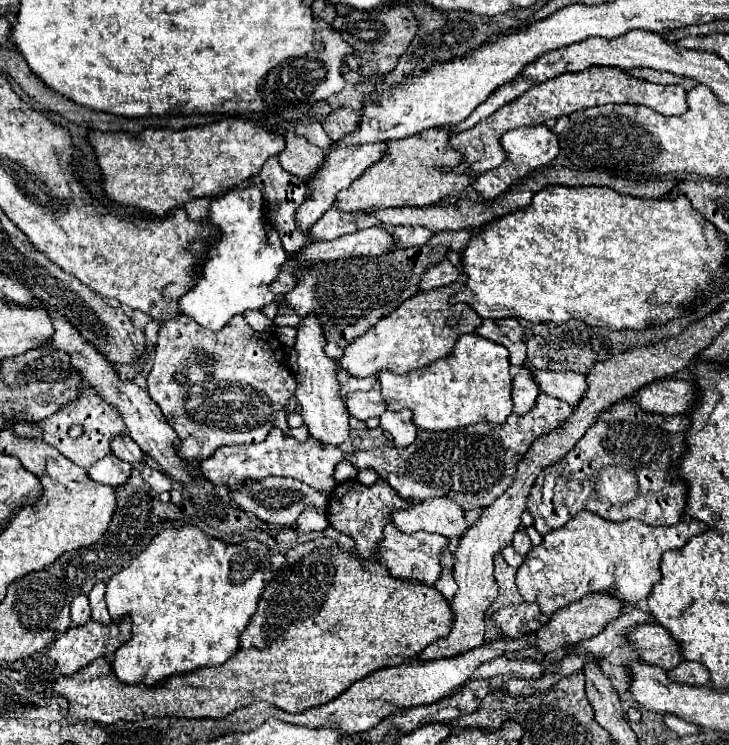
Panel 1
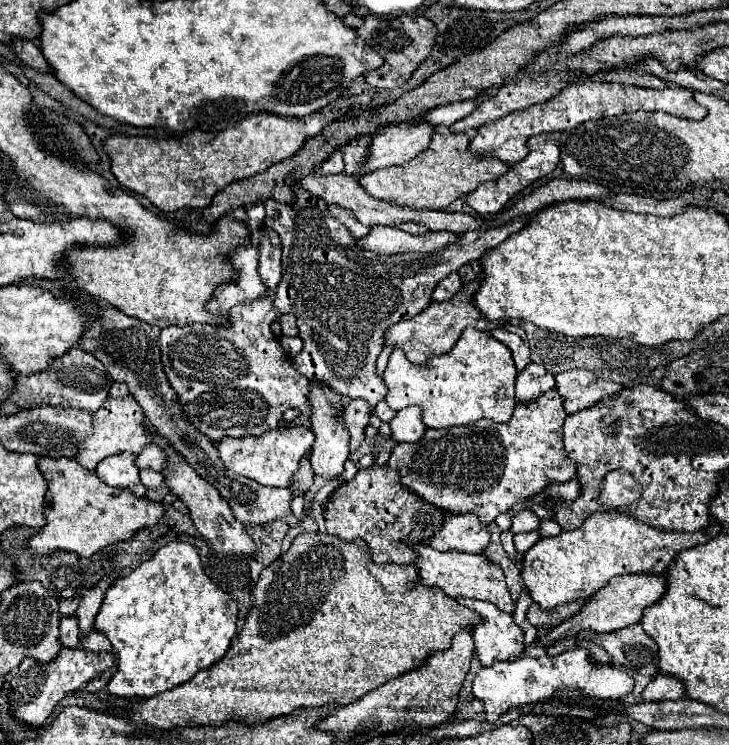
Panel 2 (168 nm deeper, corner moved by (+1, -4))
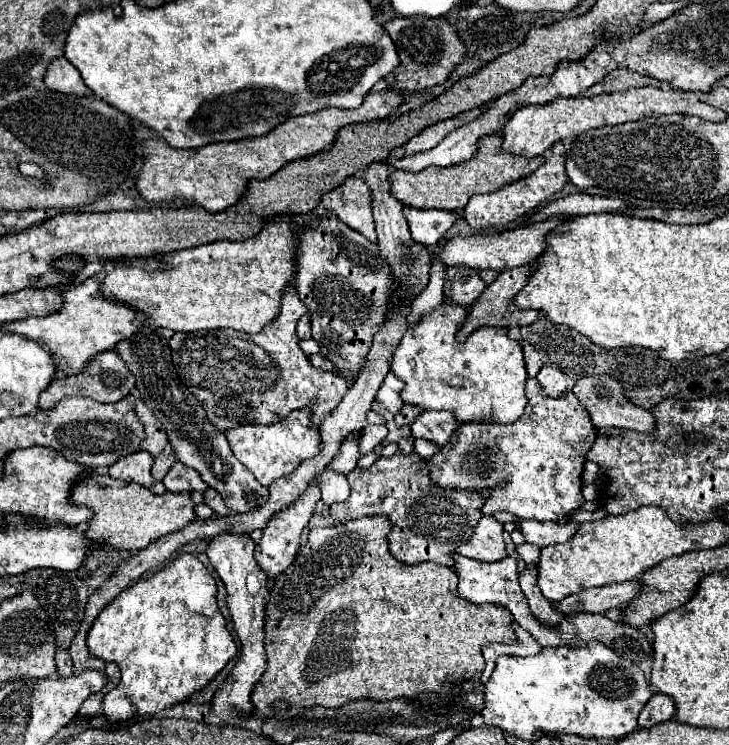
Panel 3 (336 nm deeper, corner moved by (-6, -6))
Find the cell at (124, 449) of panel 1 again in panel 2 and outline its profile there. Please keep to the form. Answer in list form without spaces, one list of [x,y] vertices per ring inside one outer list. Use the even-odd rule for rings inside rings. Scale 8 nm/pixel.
[[[147,444],[135,458],[135,466],[139,470],[143,468],[151,468],[151,470],[157,470],[161,472],[163,470],[163,464],[165,464],[165,454],[163,450],[159,450],[155,444]]]

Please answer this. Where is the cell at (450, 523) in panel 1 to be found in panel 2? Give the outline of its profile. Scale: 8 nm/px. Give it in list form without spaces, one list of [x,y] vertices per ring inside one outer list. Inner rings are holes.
[[[471,512],[467,514],[447,514],[443,526],[429,538],[433,550],[463,550],[471,554],[481,554],[489,544],[489,532]]]

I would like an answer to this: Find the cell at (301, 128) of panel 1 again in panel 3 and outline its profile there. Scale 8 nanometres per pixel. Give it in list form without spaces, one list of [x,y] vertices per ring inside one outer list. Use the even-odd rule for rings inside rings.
[[[348,178],[338,190],[322,198],[322,204],[340,218],[348,228],[360,232],[370,242],[376,242],[372,216],[372,190],[358,178]]]

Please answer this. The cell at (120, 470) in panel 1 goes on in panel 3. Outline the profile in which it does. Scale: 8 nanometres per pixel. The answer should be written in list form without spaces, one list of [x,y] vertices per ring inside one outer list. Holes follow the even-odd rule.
[[[136,452],[136,454],[130,454],[130,456],[118,460],[114,466],[110,466],[108,474],[112,478],[118,478],[118,480],[124,480],[124,482],[138,482],[154,494],[164,494],[166,486],[162,482],[154,480],[152,474],[150,474],[152,464],[154,464],[152,454]]]

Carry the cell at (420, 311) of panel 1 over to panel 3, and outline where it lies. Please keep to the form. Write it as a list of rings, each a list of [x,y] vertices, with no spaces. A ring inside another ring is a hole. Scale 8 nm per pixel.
[[[518,266],[512,270],[504,270],[486,290],[484,294],[478,298],[478,302],[474,306],[470,306],[470,314],[466,324],[460,328],[458,332],[458,340],[466,340],[468,334],[472,334],[474,330],[482,328],[482,326],[496,326],[496,328],[512,328],[512,326],[526,326],[536,322],[536,310],[522,310],[514,304],[514,296],[522,290],[522,286],[526,286],[526,282],[530,280],[534,266]]]

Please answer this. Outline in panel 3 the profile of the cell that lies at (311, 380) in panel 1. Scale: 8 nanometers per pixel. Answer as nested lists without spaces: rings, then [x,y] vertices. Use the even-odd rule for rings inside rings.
[[[330,470],[322,474],[322,502],[326,506],[334,502],[344,502],[350,496],[350,486],[346,482],[346,476],[332,474]]]

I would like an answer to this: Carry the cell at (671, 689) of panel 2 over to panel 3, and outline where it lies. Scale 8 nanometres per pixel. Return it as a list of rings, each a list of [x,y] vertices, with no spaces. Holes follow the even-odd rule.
[[[654,694],[650,702],[644,706],[638,726],[640,728],[652,728],[656,724],[662,724],[674,716],[674,700],[664,694]]]

